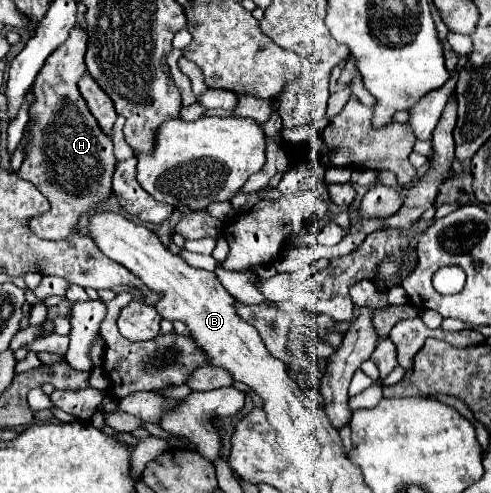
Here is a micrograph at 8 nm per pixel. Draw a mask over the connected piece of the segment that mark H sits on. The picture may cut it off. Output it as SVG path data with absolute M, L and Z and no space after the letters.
M78 25L70 29L68 39L58 47L44 63L42 71L38 73L32 89L36 95L36 101L30 107L30 117L34 119L30 125L32 135L28 137L28 155L18 171L18 175L30 183L50 201L50 211L44 215L34 217L30 221L30 229L34 235L42 239L66 239L70 233L76 231L76 221L80 215L94 211L96 203L102 199L108 199L112 193L112 173L116 167L116 157L112 153L112 141L98 129L98 123L94 121L92 113L88 111L80 91L78 91L78 81L86 73L84 67L84 53L86 53L86 31Z

